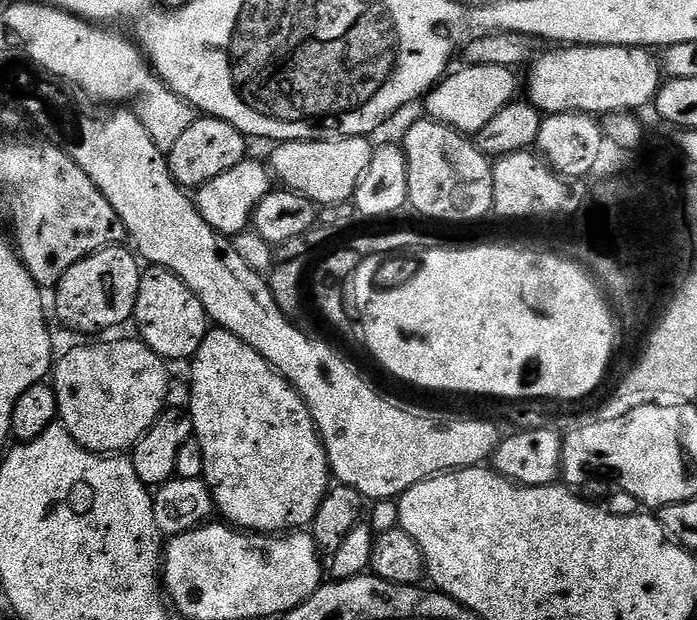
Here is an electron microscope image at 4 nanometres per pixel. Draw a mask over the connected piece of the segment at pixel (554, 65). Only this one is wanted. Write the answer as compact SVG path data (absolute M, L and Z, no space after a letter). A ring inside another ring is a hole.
M582 44L553 49L553 52L545 51L537 56L527 69L526 100L541 114L582 112L603 118L635 113L635 108L644 108L647 104L649 107L656 99L662 83L661 61L647 48L628 48L624 44Z

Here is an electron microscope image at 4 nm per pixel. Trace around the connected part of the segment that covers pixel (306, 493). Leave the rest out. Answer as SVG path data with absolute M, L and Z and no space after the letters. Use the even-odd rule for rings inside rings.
M213 327L202 338L202 346L198 346L196 355L190 361L192 367L192 430L194 439L202 446L202 458L204 459L203 481L212 493L212 502L217 513L221 512L223 519L229 525L240 530L247 530L252 534L291 534L297 530L304 530L311 525L312 520L318 514L318 506L324 501L324 495L328 493L330 487L330 469L328 466L328 455L324 449L324 444L320 441L320 434L316 431L315 424L312 423L312 415L304 404L303 396L296 393L296 389L258 354L242 338L230 334L224 328Z

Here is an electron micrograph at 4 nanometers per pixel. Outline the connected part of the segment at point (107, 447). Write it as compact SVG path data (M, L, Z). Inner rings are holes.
M133 338L133 340L116 340L113 344L96 344L93 348L72 348L64 357L57 359L54 364L54 387L56 390L56 411L59 423L74 437L85 452L95 452L97 454L124 454L135 448L137 442L154 426L154 422L165 411L168 400L168 368L169 365L160 359L154 350L146 347L143 340Z

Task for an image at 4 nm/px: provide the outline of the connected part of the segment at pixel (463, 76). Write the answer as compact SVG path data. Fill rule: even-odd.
M474 64L464 66L461 72L455 72L445 76L423 101L424 108L428 111L425 113L439 124L465 134L475 134L482 130L482 126L486 126L486 122L490 122L490 118L494 118L494 114L517 99L517 73L513 69Z

